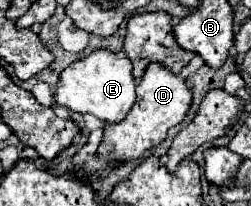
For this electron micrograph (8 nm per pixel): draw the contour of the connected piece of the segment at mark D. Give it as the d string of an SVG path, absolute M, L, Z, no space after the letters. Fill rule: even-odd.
M151 63L145 69L145 75L139 79L137 85L137 101L129 115L121 123L105 123L103 127L103 141L95 157L107 159L109 163L129 163L141 159L149 149L157 147L171 127L181 123L187 109L191 105L191 91L179 75L169 73L163 65Z

